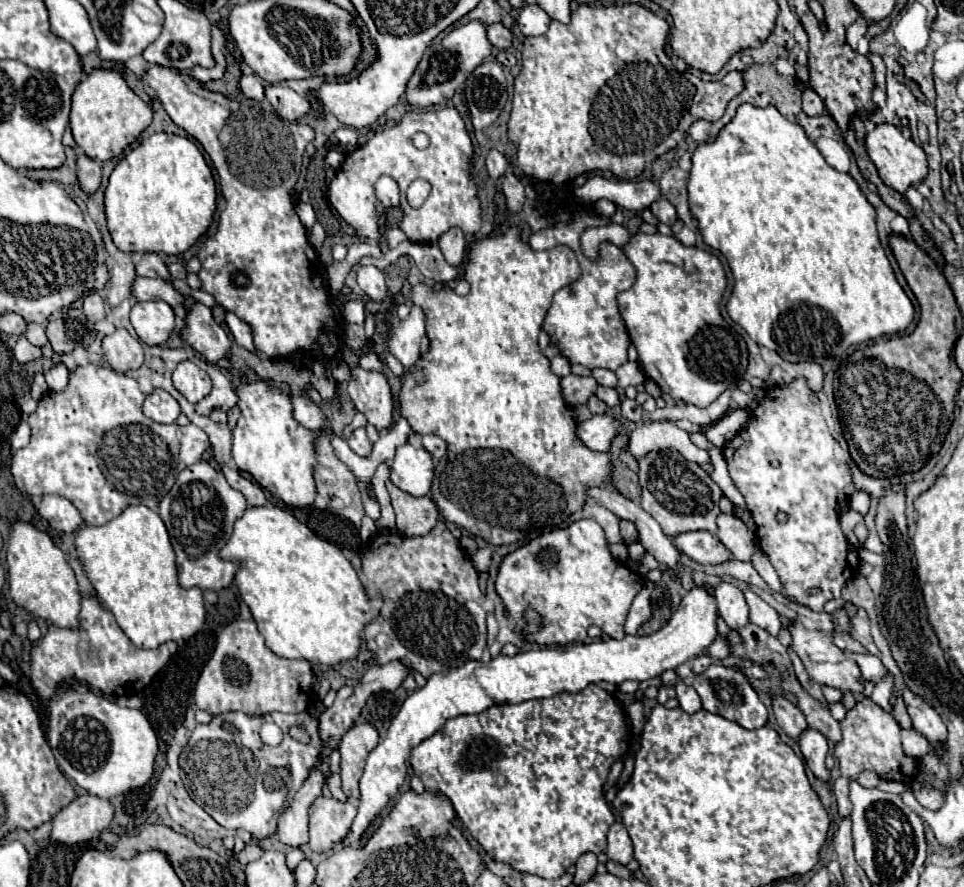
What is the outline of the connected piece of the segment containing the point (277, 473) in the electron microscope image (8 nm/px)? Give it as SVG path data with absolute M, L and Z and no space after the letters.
M255 380L255 382L241 382L237 388L237 408L241 410L241 418L237 420L237 426L233 430L233 460L241 472L251 474L265 490L269 490L273 496L281 498L287 506L305 508L311 506L317 494L317 486L313 480L313 468L317 462L315 454L315 440L321 434L321 430L309 430L303 428L295 416L293 416L293 404L291 396L285 394L281 388L275 388L267 380Z

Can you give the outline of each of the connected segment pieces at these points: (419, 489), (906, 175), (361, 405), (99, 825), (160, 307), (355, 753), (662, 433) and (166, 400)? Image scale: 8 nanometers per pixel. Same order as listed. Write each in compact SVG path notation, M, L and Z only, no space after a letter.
M403 444L397 448L391 464L391 482L411 496L429 494L433 482L433 460L423 448Z
M883 122L883 124L877 124L873 130L869 130L865 136L865 148L879 172L879 178L885 182L885 186L897 190L899 194L903 194L909 186L919 184L927 176L927 156L923 148L917 146L913 140L903 138L901 130L893 124Z
M359 366L351 368L347 392L355 408L367 418L369 424L373 424L377 430L385 430L391 426L393 396L381 372L367 372Z
M93 794L77 796L53 818L51 840L61 844L87 842L95 832L101 832L111 824L113 814L115 808L111 800Z
M137 302L131 308L131 324L143 344L161 346L175 330L175 314L167 302Z
M355 724L341 740L341 780L343 792L349 798L359 798L359 778L363 774L365 758L377 746L379 734L371 724Z
M649 422L649 424L637 426L637 428L633 430L633 434L631 434L631 440L629 440L629 448L627 448L627 450L629 450L633 456L645 456L647 452L665 450L665 448L677 448L687 460L693 460L693 462L697 462L699 466L705 464L705 462L709 462L709 454L707 454L705 450L697 448L697 446L689 440L689 434L687 434L685 430L677 428L677 426L671 424L671 422Z
M153 390L143 402L143 414L161 424L173 424L181 414L179 402L165 390Z

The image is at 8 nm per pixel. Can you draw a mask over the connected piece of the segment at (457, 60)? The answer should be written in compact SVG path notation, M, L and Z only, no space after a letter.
M471 20L459 28L453 28L441 42L435 42L425 50L415 74L411 76L411 80L407 84L405 100L419 108L445 104L447 100L453 98L455 90L465 84L467 76L479 64L483 64L485 58L491 56L491 52L493 52L493 46L487 40L487 24L485 22Z

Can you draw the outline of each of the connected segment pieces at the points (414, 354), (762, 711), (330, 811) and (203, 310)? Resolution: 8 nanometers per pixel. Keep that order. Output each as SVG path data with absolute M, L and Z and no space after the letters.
M413 306L409 318L403 322L393 314L391 336L385 340L385 348L391 350L403 366L411 366L421 356L419 344L423 336L425 336L425 312L423 308Z
M711 664L705 672L697 674L695 680L691 682L691 686L697 690L697 694L701 696L703 708L707 712L719 714L727 720L737 722L743 728L761 728L767 724L767 708L765 704L759 700L757 692L753 690L753 686L749 684L747 676L735 668L727 668L723 664Z
M319 796L309 810L309 848L317 854L329 852L347 836L357 814L353 802L339 802L333 796Z
M197 302L187 312L187 322L181 328L181 338L199 354L203 354L205 360L231 370L231 364L227 360L229 338L223 332L223 328L213 320L211 308L207 308L205 304Z

